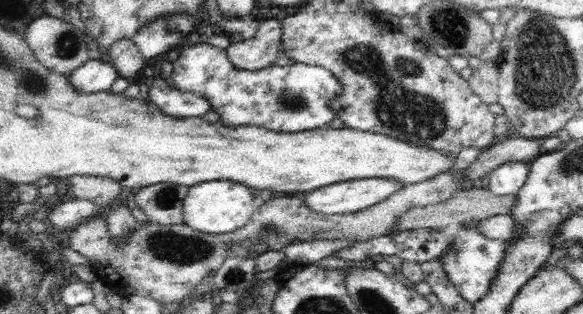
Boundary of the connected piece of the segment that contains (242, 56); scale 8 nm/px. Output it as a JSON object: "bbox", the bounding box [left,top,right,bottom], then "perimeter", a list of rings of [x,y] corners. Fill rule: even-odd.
{"bbox":[225,19,282,70],"perimeter":[[[260,19],[255,36],[231,42],[225,49],[231,63],[241,70],[261,70],[271,66],[282,55],[281,21]]]}

